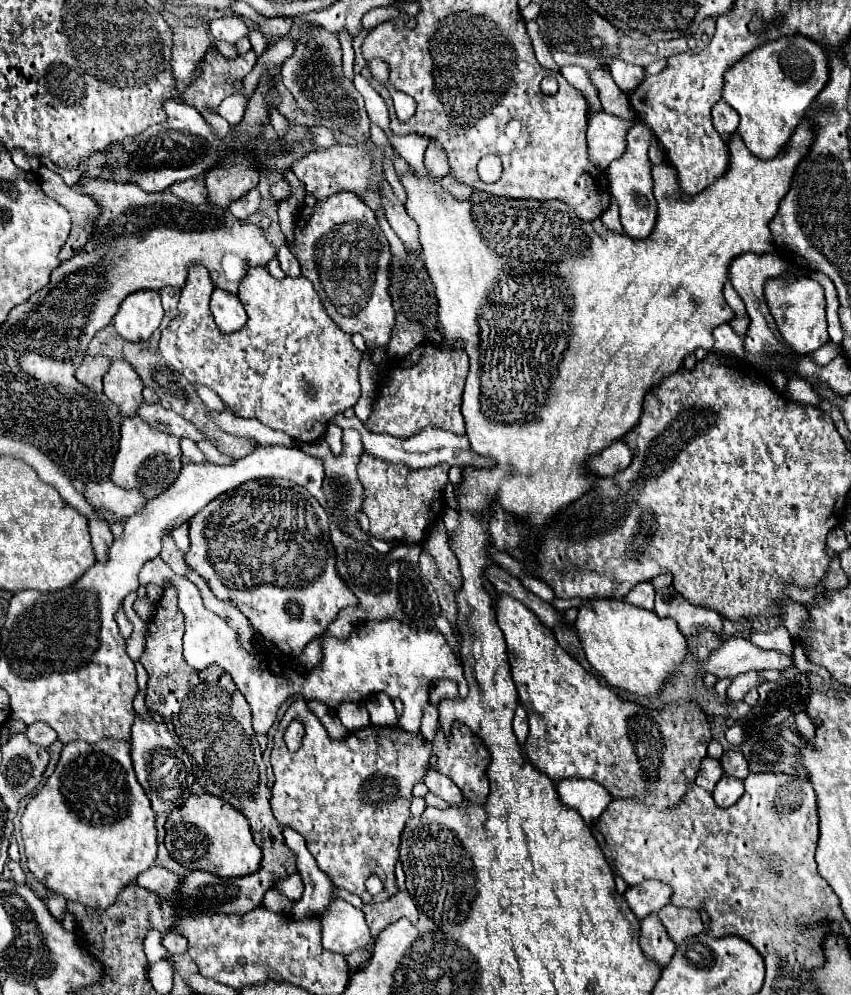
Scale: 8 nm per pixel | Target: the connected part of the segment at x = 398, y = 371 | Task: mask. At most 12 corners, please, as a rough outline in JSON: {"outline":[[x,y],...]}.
{"outline":[[422,342],[380,374],[366,426],[464,434],[466,352]]}

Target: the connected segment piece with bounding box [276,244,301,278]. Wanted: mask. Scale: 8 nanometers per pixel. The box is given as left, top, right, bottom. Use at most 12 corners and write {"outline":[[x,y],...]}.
{"outline":[[286,244],[276,256],[286,275],[296,278],[301,275],[300,264]]}

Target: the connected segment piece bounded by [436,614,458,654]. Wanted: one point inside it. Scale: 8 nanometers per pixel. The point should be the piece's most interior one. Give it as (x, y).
(442, 624)

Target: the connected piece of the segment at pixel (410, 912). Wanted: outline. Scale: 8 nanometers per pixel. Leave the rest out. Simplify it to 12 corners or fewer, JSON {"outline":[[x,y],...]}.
{"outline":[[408,892],[382,904],[364,904],[374,938],[386,924],[404,916],[418,922],[418,910]]}

